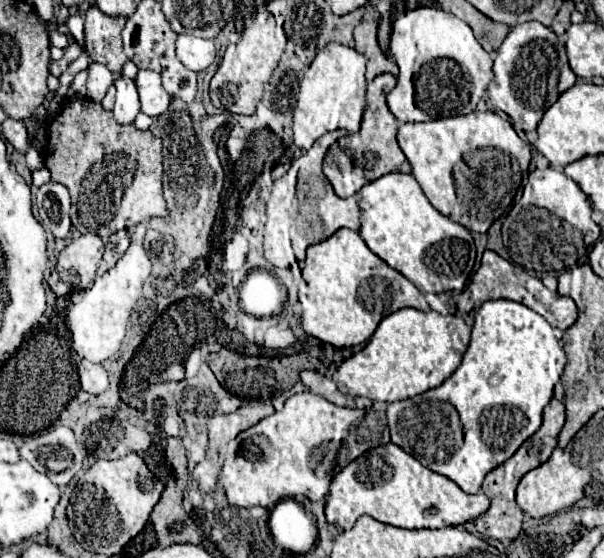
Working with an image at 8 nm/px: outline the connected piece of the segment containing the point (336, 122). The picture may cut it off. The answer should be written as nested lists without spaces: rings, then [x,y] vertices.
[[[328,44],[322,48],[300,82],[300,94],[294,108],[294,144],[300,150],[312,148],[312,144],[326,132],[344,128],[348,132],[360,130],[362,112],[366,106],[366,86],[364,80],[366,58],[354,48],[342,44]]]

